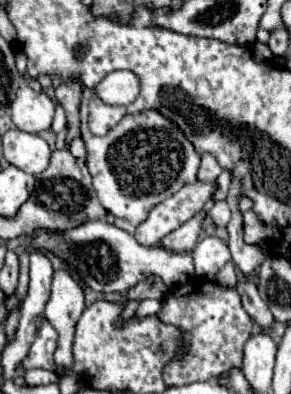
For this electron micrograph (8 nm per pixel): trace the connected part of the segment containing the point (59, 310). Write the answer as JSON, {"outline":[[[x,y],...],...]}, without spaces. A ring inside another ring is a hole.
{"outline":[[[55,271],[51,299],[47,301],[45,317],[59,331],[57,349],[53,353],[57,367],[63,367],[63,369],[73,367],[71,347],[75,337],[75,325],[83,309],[85,309],[85,303],[83,303],[81,285],[67,271]]]}

